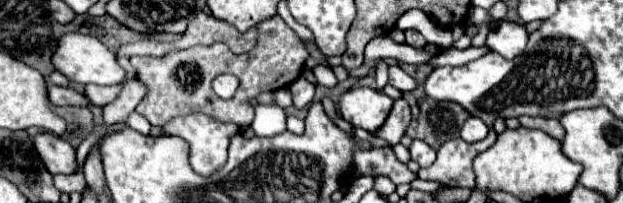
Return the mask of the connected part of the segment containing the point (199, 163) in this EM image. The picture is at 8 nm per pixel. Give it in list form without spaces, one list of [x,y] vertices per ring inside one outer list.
[[[194,112],[194,114],[188,114],[188,116],[174,118],[172,122],[166,122],[162,126],[164,136],[180,136],[188,142],[188,146],[190,146],[190,164],[202,176],[212,174],[214,170],[218,170],[218,166],[222,166],[222,162],[226,162],[226,150],[228,150],[230,138],[236,136],[238,132],[240,132],[238,124],[220,122],[220,120],[216,120],[212,116],[206,116],[202,112]]]

